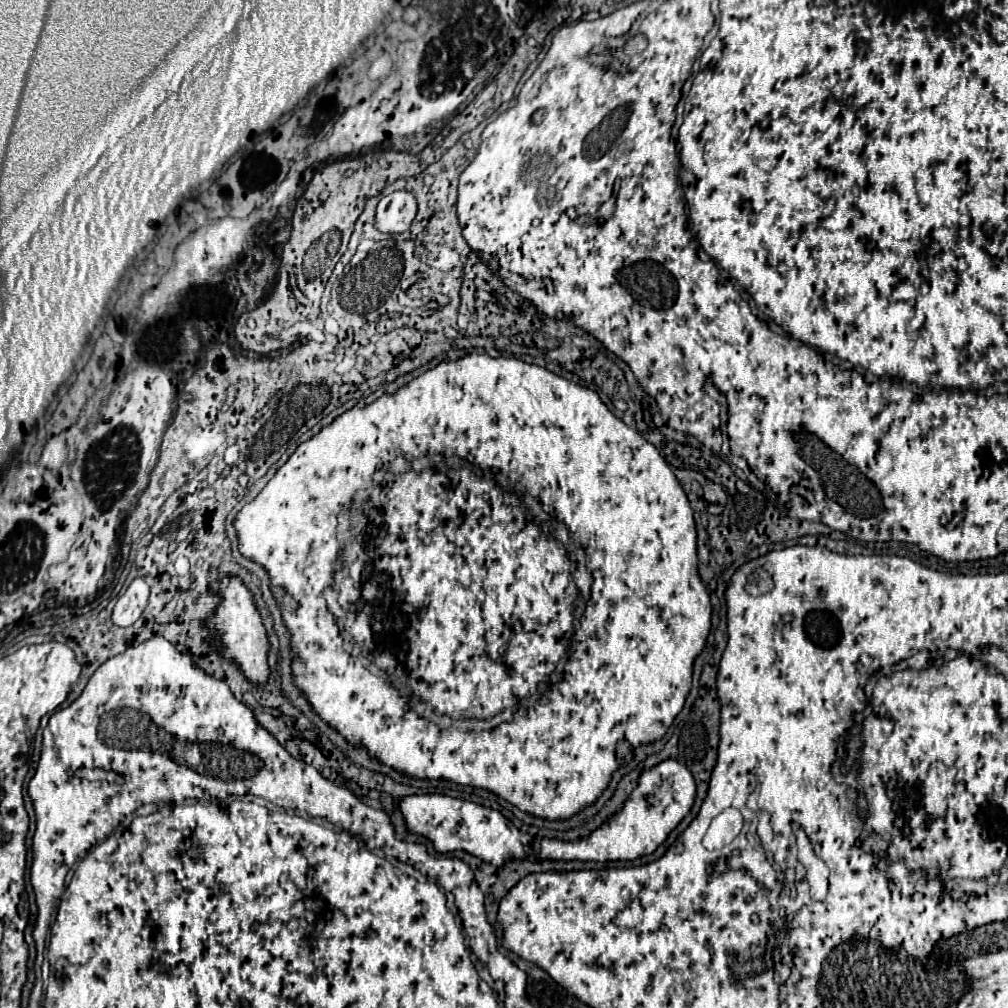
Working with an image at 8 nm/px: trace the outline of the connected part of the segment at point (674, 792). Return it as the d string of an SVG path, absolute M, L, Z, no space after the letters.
M667 759L657 767L643 771L637 789L631 793L621 813L613 815L603 827L593 831L587 839L579 841L555 841L545 839L543 861L631 861L653 853L667 835L681 823L691 811L695 801L695 781L685 765L675 759Z

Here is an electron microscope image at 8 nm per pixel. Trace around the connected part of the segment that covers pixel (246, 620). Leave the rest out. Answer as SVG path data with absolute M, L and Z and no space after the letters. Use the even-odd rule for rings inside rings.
M235 577L211 583L211 587L219 589L221 595L223 595L223 601L221 601L221 605L217 609L215 619L209 621L209 625L215 627L221 633L223 657L233 659L235 663L239 663L239 667L243 669L243 673L245 673L245 677L249 681L253 681L253 683L265 683L265 679L269 675L269 667L267 667L267 649L269 649L269 643L267 643L267 637L265 637L261 615L255 609L253 595Z

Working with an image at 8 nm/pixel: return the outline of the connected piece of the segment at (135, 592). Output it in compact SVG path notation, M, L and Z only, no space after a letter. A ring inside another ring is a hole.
M141 577L133 579L127 591L119 597L119 601L113 607L113 623L119 627L133 625L147 607L147 599L149 599L149 585Z

